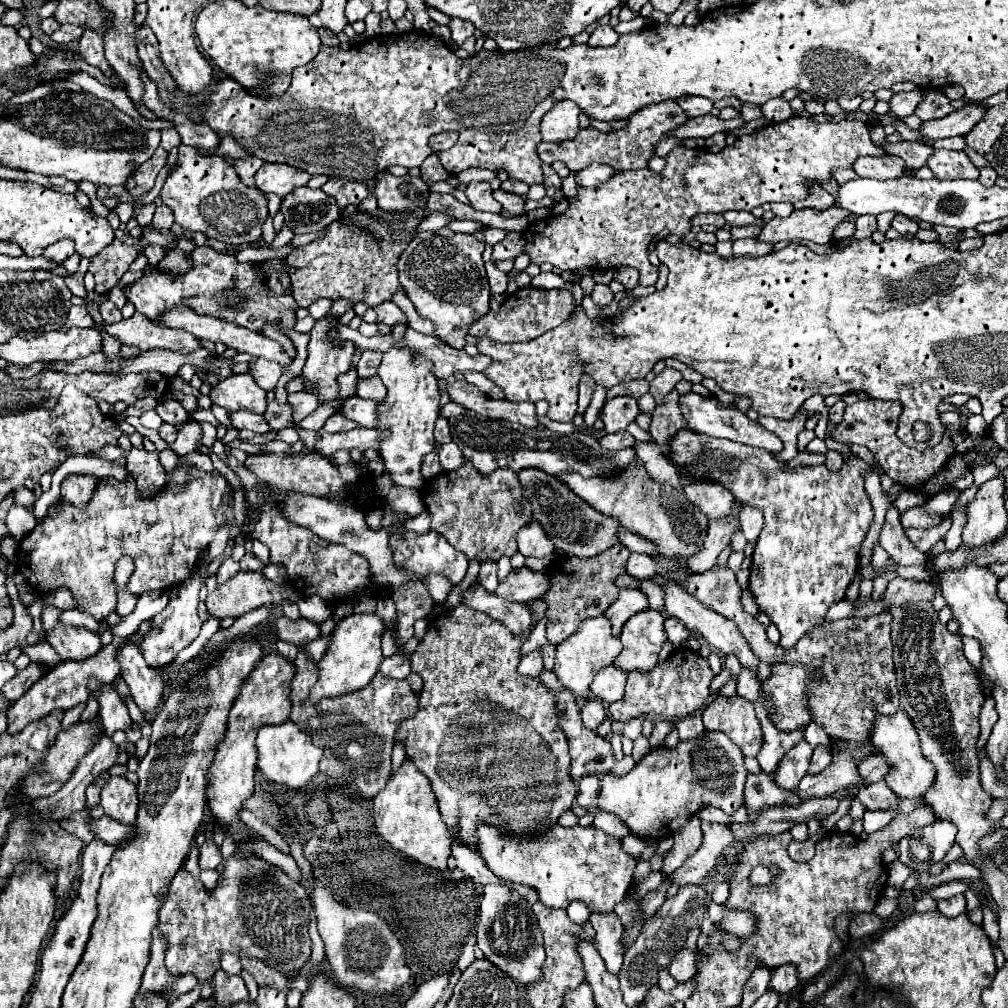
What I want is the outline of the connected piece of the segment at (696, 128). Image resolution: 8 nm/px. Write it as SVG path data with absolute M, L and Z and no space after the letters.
M702 116L702 118L690 118L688 122L684 122L682 126L666 132L666 138L674 136L680 140L686 138L710 138L716 132L728 132L728 130L736 130L742 128L746 122L742 118L734 118L734 120L720 120L718 116Z

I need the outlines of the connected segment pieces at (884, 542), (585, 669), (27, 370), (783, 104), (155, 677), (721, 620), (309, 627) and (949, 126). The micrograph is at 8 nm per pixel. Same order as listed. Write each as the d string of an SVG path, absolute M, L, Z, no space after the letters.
M892 506L886 514L884 528L880 532L880 546L890 554L892 562L898 566L924 566L926 554L920 552L904 534L900 524L900 512Z
M596 616L596 618L586 618L580 622L578 630L568 636L562 644L556 648L556 666L554 672L558 680L574 694L580 694L582 698L588 698L588 688L594 678L594 674L614 662L618 652L622 650L622 644L616 636L612 636L612 626L606 616Z
M34 362L30 366L16 366L16 364L8 364L4 368L4 372L8 372L12 378L32 378L34 374L46 370L46 362Z
M778 96L778 98L768 100L766 104L762 104L762 114L768 122L780 122L780 120L786 120L788 116L794 116L794 110L790 108L788 100Z
M132 642L122 646L116 658L120 662L120 674L126 680L138 708L144 714L154 712L160 706L164 692L164 682L160 672L156 672L146 664L140 648L134 646Z
M672 578L662 586L662 590L666 594L664 596L664 610L666 610L666 614L682 620L690 632L696 632L698 636L708 640L712 650L722 652L722 654L734 654L740 660L740 664L746 666L746 668L756 668L758 666L758 662L754 660L754 654L750 652L750 646L746 644L746 640L742 640L742 634L738 632L738 628L734 628L732 620L726 620L724 616L716 614L714 610L702 606L692 594L688 594L684 588L680 588Z
M284 616L276 622L276 634L280 636L280 640L286 640L290 644L296 644L298 648L304 648L308 642L320 638L320 624L306 618L298 618L294 622Z
M968 102L964 108L954 110L950 116L922 122L918 128L922 142L932 142L938 138L952 138L952 136L966 136L972 126L984 116L984 108Z

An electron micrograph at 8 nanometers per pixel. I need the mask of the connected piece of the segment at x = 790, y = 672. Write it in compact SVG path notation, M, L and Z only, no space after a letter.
M774 664L762 690L770 698L770 718L778 730L792 732L812 722L808 703L810 670L802 664Z

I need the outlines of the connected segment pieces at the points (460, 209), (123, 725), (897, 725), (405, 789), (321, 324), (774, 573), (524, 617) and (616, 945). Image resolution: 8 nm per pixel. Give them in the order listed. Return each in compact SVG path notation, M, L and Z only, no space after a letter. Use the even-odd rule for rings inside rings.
M430 192L428 204L424 208L416 208L416 212L406 214L406 212L384 212L378 210L378 216L366 214L366 212L356 212L350 216L340 216L334 224L328 226L326 234L306 246L300 246L292 250L284 262L290 270L292 286L294 286L294 300L300 308L308 308L312 302L318 298L330 298L330 300L340 300L346 298L352 304L364 302L370 308L392 300L392 296L398 292L398 270L396 262L402 254L402 250L408 246L410 240L396 240L394 234L416 234L418 224L422 222L424 216L430 212L448 212L454 214L456 220L480 220L486 226L502 228L502 230L514 230L522 232L528 226L526 216L514 216L514 218L502 218L500 214L486 214L478 212L472 206L466 206L458 202L450 194L440 194Z
M94 676L88 680L90 696L98 700L98 714L104 722L106 734L112 736L116 730L128 732L132 728L132 718L128 714L126 704L118 696L118 692L112 688L112 684L102 684Z
M898 710L898 714L892 718L878 716L874 732L872 732L872 744L878 746L882 750L882 754L886 756L886 760L890 760L890 764L892 764L892 770L890 770L890 776L886 776L886 782L898 798L920 800L934 786L936 770L922 754L916 728L910 724L910 718L906 716L906 712Z
M404 760L400 770L388 780L386 788L374 798L374 826L376 833L381 836L394 850L406 854L408 858L446 872L448 870L448 858L450 858L450 830L440 818L438 804L434 800L434 792L430 792L430 782L426 776L420 776L420 772L410 764L410 760ZM398 802L406 802L406 812L398 806Z
M320 318L316 320L312 332L310 332L310 344L308 344L308 360L306 360L306 366L304 366L304 372L302 376L304 378L304 392L310 392L318 398L320 404L328 404L328 402L338 402L336 406L336 412L342 412L342 400L340 400L340 394L338 394L338 376L340 374L346 374L350 370L350 362L352 362L352 354L354 354L354 348L350 348L346 344L346 348L334 348L334 344L330 344L330 340L326 340L326 328L330 324L338 324L338 322L330 322L326 318Z
M682 430L678 436L674 436L674 440L670 442L670 450L674 452L674 460L670 460L672 464L676 464L686 476L694 476L694 478L710 478L718 484L722 484L724 488L728 488L734 498L740 502L740 504L746 504L746 506L756 506L756 508L762 508L764 510L764 528L758 537L755 545L754 556L752 556L752 566L750 566L750 590L756 598L756 604L760 608L760 612L768 614L770 616L770 622L778 628L780 632L780 646L782 648L792 648L810 628L818 626L825 622L824 616L826 612L832 606L832 604L844 600L846 596L846 590L848 590L848 584L854 580L854 576L858 574L858 560L860 560L860 550L862 550L862 542L866 538L866 532L872 524L872 518L874 518L874 510L872 510L872 504L870 504L870 498L864 490L864 480L862 480L862 472L870 470L868 464L864 464L858 456L854 456L852 460L844 462L842 470L840 472L830 472L826 466L798 466L794 470L788 470L786 464L780 464L770 452L762 452L758 448L752 448L752 446L746 446L746 444L738 444L738 442L732 442L732 440L722 440L722 438L710 438L710 436L702 436L702 434L696 434L692 430Z
M476 584L476 586L468 588L462 594L462 602L470 610L476 610L476 612L482 612L482 614L494 618L494 620L500 620L516 636L528 636L530 612L528 612L526 604L518 604L518 602L498 598L496 594L486 592L482 584Z
M590 910L590 924L596 930L596 950L606 962L606 968L612 974L618 974L623 964L622 944L620 944L620 936L622 936L622 922L618 920L618 916L614 912L608 914L600 914Z

